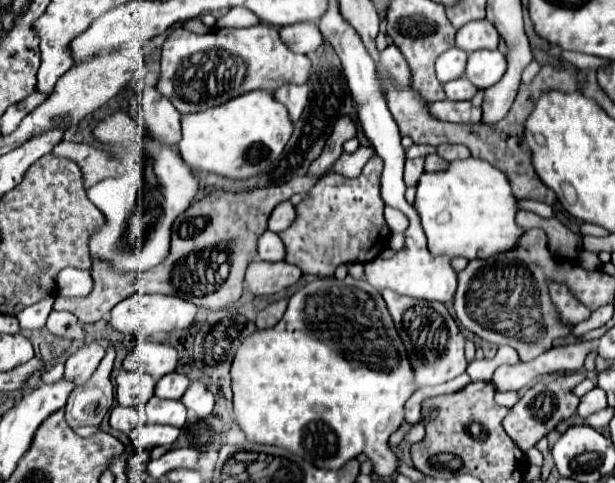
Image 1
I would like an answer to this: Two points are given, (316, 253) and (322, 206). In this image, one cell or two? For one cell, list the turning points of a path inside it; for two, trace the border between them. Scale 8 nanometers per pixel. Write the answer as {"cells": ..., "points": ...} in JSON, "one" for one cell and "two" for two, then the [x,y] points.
{"cells":"one","points":[[325,231]]}

